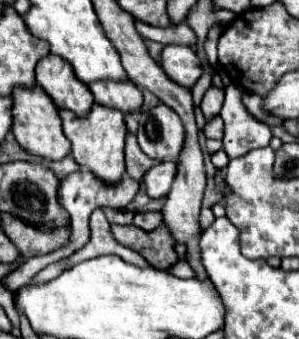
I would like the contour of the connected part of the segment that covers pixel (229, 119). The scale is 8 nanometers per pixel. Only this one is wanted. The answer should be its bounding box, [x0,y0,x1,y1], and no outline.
[221,85,273,157]

